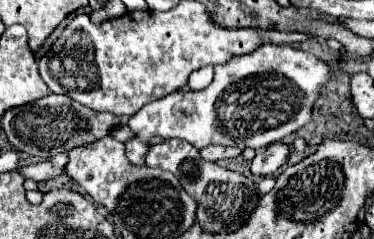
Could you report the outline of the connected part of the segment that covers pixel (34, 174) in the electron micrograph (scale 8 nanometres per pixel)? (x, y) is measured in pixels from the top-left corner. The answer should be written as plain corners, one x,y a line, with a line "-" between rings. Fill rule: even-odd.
40,162
40,164
22,166
22,168
18,168
18,172
20,172
24,178
32,178
32,180
36,180
36,182
42,182
42,180
48,180
48,178
58,176
62,170
60,170
60,168
54,168
54,166
48,164
48,162

